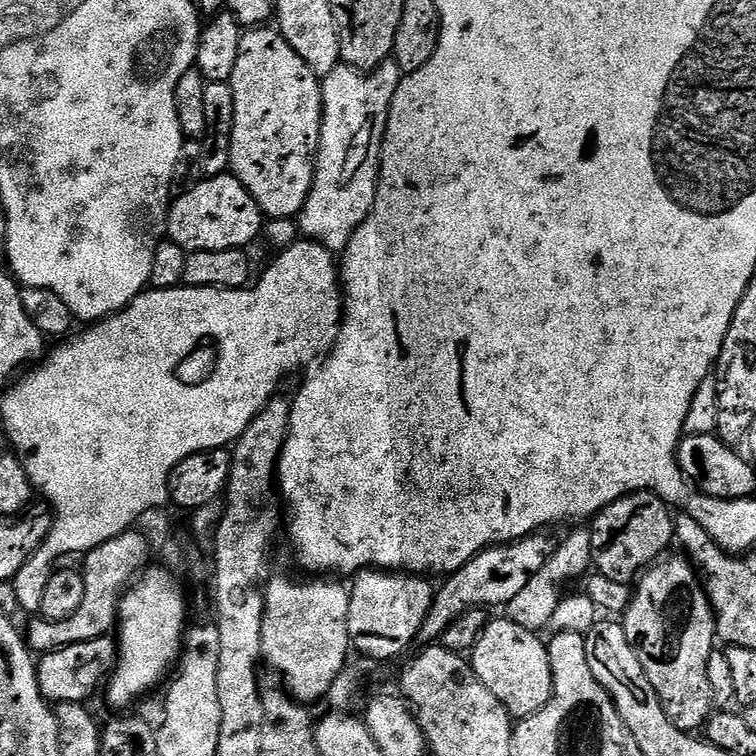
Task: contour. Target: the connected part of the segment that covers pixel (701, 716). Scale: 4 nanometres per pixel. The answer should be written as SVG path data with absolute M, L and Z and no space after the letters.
M683 555L671 556L657 560L639 577L622 623L650 686L654 686L654 694L662 702L662 710L678 730L696 734L714 711L708 663L718 644L716 615L692 561Z

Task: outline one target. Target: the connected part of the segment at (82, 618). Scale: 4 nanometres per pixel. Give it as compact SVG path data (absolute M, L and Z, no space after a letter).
M137 530L126 531L120 536L110 538L102 546L91 548L83 557L82 571L86 594L82 606L74 610L74 614L70 614L70 618L65 620L35 618L36 620L30 621L28 632L26 631L26 643L29 649L33 653L43 654L109 635L118 624L120 601L124 599L125 592L137 579L141 569L149 563L148 556L150 557L148 540Z

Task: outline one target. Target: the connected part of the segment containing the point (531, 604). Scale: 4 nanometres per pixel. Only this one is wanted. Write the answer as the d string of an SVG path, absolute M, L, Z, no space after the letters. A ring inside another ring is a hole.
M586 526L577 528L580 529L566 537L561 544L559 541L559 544L553 549L552 556L538 574L530 578L525 589L506 605L507 619L534 633L542 632L542 629L546 630L549 627L552 616L564 597L564 590L561 586L565 584L566 580L585 577L593 567L591 529Z

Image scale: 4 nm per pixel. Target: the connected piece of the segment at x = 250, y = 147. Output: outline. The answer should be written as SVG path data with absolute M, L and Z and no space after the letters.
M257 26L247 29L240 37L238 62L234 62L234 74L230 83L232 93L234 94L234 126L232 127L232 141L228 151L231 175L240 179L242 186L254 198L254 202L265 217L274 220L299 217L302 206L308 197L308 192L312 189L312 175L316 172L316 150L320 147L320 120L324 117L324 98L321 81L312 73L310 66L306 66L306 62L302 62L302 58L298 58L298 54L294 54L290 42L286 42L286 38L280 35L275 27Z

